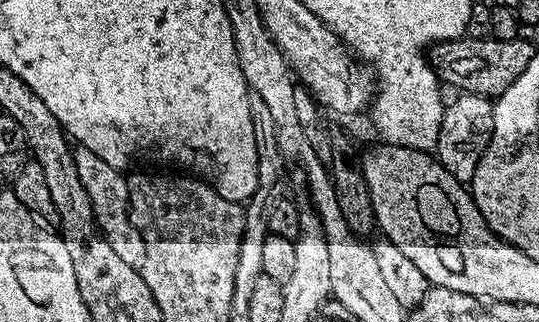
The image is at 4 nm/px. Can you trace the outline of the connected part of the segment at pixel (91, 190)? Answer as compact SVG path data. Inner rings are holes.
M76 145L74 152L77 176L81 176L81 185L89 196L89 204L93 206L95 223L102 230L105 240L109 240L113 252L117 252L125 264L138 267L143 261L145 246L127 211L127 178L119 175L122 173L116 167L105 164L101 156L89 152L89 148Z

